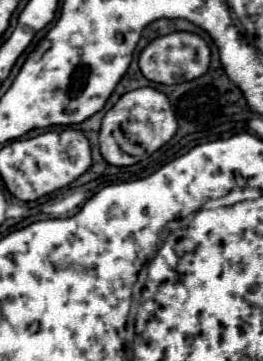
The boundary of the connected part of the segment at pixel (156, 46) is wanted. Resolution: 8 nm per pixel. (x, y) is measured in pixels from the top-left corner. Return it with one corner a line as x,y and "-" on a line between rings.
169,33
163,37
153,39
139,55
139,69
141,73
155,83
175,85
181,81
191,81
203,75
209,67
209,47
207,43
195,33

